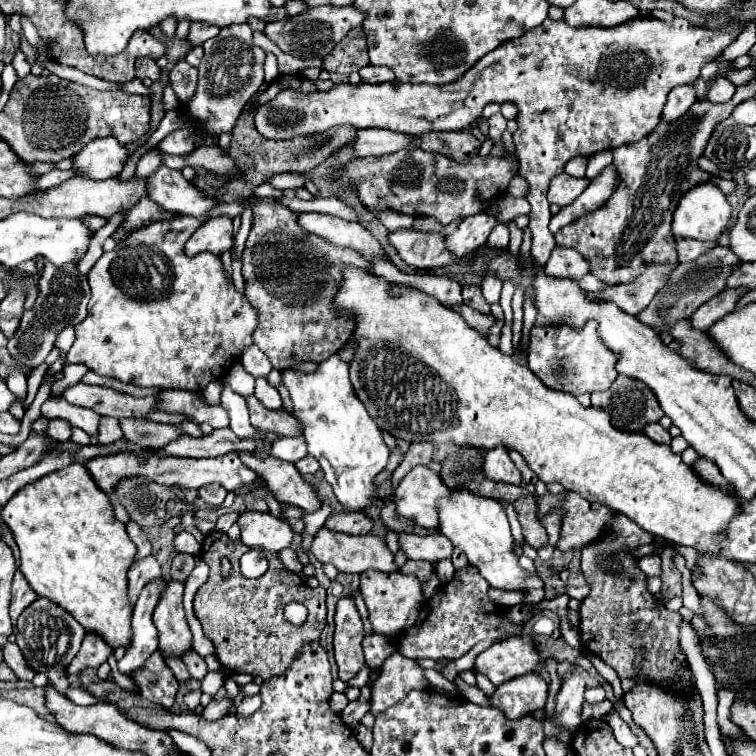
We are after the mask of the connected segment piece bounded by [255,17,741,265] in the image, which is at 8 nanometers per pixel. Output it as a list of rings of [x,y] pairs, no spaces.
[[[635,17],[635,19],[629,19],[621,25],[615,25],[615,27],[569,27],[563,19],[559,21],[543,21],[543,25],[527,31],[523,37],[517,37],[515,41],[505,41],[503,45],[499,45],[499,49],[493,49],[491,53],[487,53],[487,57],[481,57],[463,77],[459,77],[459,81],[451,81],[451,85],[407,85],[407,83],[401,83],[401,81],[389,81],[389,83],[379,83],[379,85],[369,85],[369,83],[361,83],[357,87],[353,85],[335,85],[331,91],[323,93],[299,93],[299,91],[293,91],[293,89],[285,89],[281,91],[273,101],[261,105],[257,111],[255,111],[255,127],[257,131],[265,137],[265,139],[293,139],[297,135],[311,135],[311,133],[323,133],[335,125],[353,125],[355,129],[395,129],[399,133],[411,133],[411,135],[423,135],[425,131],[461,131],[463,127],[469,127],[471,123],[475,123],[479,117],[481,117],[481,111],[487,103],[503,103],[503,101],[511,101],[519,107],[519,129],[517,133],[513,135],[513,143],[515,143],[515,153],[517,153],[517,159],[519,159],[519,175],[527,181],[529,185],[529,191],[527,191],[527,201],[531,203],[531,215],[529,215],[529,227],[531,227],[531,233],[533,233],[533,247],[531,247],[531,257],[535,257],[535,265],[545,265],[547,263],[547,257],[551,255],[551,249],[555,249],[555,239],[553,239],[553,233],[547,229],[549,225],[549,219],[551,219],[551,213],[549,213],[549,201],[547,201],[547,189],[549,189],[549,181],[563,173],[565,171],[565,165],[569,159],[577,157],[577,155],[583,155],[583,157],[589,157],[597,151],[607,151],[607,149],[615,149],[623,143],[633,143],[633,141],[639,141],[641,137],[649,135],[655,125],[659,123],[659,117],[661,117],[661,111],[663,111],[663,105],[665,105],[665,97],[667,93],[677,87],[677,85],[691,85],[697,77],[699,77],[699,71],[705,63],[717,59],[721,55],[721,51],[739,35],[741,27],[737,25],[727,25],[725,29],[719,29],[719,31],[709,31],[709,29],[701,29],[701,27],[691,27],[687,23],[687,19],[681,19],[681,17],[675,17],[671,23],[667,21],[659,21],[659,19],[653,19],[653,17]]]

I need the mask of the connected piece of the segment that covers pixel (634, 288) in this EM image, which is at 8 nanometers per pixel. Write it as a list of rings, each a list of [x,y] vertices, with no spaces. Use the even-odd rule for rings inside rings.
[[[649,265],[635,281],[625,285],[613,285],[603,289],[603,293],[587,293],[591,301],[611,301],[619,305],[625,313],[637,315],[643,311],[649,301],[655,297],[655,293],[663,287],[663,281],[667,281],[669,271],[673,265]]]

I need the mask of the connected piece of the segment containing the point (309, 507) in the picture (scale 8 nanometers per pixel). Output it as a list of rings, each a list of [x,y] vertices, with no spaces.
[[[247,451],[239,453],[239,457],[257,475],[263,475],[267,479],[267,487],[273,491],[275,499],[281,501],[283,505],[295,505],[307,513],[315,513],[321,507],[319,491],[301,477],[301,473],[295,469],[293,463],[281,459],[261,461]]]

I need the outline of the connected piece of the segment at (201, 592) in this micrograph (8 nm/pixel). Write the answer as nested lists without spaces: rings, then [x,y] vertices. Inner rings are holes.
[[[211,531],[209,535],[205,535],[201,551],[201,557],[211,567],[211,573],[207,583],[201,585],[195,593],[195,615],[203,625],[205,635],[213,641],[217,649],[215,655],[223,667],[231,669],[233,673],[261,675],[263,679],[267,679],[283,673],[305,643],[319,641],[327,615],[323,587],[311,589],[299,575],[285,569],[277,553],[271,551],[265,551],[265,557],[269,561],[265,575],[261,575],[259,579],[247,579],[239,569],[239,559],[249,549],[241,541],[231,541],[223,531]],[[223,557],[231,559],[231,577],[221,577]],[[291,601],[303,603],[307,607],[309,615],[303,625],[291,625],[285,619],[283,609]]]

